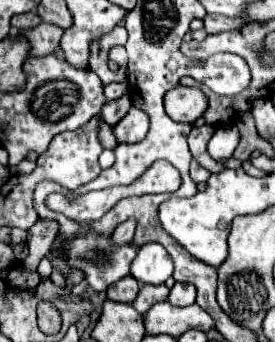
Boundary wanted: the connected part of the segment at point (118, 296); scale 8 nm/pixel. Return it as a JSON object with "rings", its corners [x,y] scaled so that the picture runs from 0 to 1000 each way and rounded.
{"rings":[[[455,807],[389,842],[389,871],[411,883],[484,883],[505,854],[505,830],[484,807]]]}

